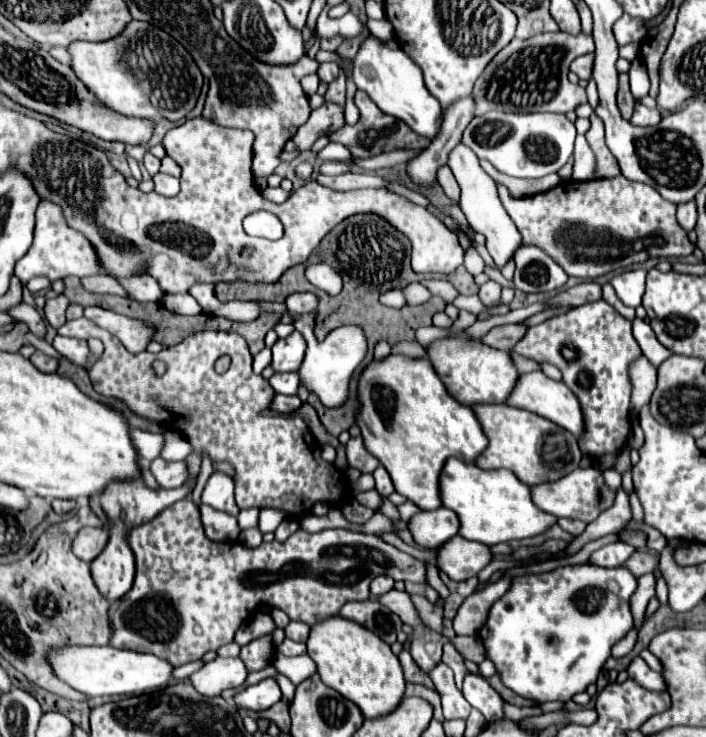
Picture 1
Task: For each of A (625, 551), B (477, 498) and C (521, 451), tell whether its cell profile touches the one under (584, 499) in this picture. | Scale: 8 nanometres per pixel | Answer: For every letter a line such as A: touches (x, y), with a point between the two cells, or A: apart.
A: apart
B: touches (537, 506)
C: touches (555, 480)

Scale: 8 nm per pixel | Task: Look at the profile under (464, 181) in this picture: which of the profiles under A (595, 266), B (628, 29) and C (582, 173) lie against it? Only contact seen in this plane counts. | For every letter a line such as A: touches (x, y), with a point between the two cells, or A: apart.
A: touches (508, 215)
B: apart
C: apart

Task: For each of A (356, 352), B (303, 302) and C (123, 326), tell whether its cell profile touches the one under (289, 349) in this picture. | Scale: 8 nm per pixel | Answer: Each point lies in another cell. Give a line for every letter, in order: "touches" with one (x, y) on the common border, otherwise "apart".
A: touches (305, 347)
B: apart
C: apart

